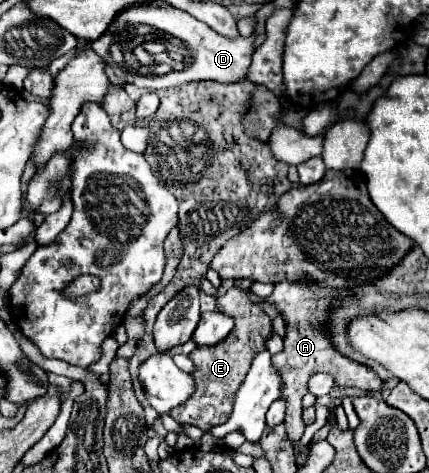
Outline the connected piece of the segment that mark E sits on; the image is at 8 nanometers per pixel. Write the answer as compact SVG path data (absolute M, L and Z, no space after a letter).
M240 287L228 289L226 295L218 299L216 311L234 317L236 327L218 345L214 345L214 347L198 347L198 349L194 349L190 353L190 359L192 359L192 363L196 367L190 373L194 377L194 381L196 381L196 389L186 399L186 403L182 403L182 405L178 405L178 407L174 407L170 411L170 415L178 423L196 425L202 431L208 431L210 427L220 425L220 423L224 423L230 417L234 395L236 395L238 387L242 385L242 379L246 377L246 371L250 369L252 359L260 351L266 349L266 339L270 339L270 335L274 333L272 319L268 317L264 307L266 307L266 301L250 301L248 291L240 289Z

